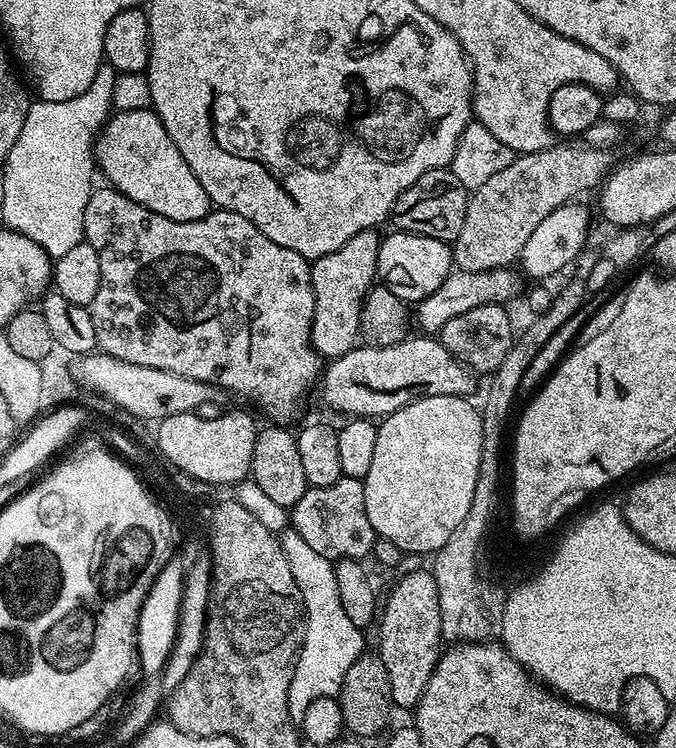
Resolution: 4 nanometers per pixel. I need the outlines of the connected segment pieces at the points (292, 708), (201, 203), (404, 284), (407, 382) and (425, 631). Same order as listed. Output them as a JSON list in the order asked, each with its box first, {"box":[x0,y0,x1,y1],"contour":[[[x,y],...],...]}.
[{"box":[278,530,365,718],"contour":[[[285,530],[279,533],[278,541],[290,566],[290,574],[294,574],[300,602],[304,605],[304,640],[300,644],[288,691],[288,710],[293,717],[300,718],[310,702],[323,696],[339,697],[346,672],[365,651],[365,633],[356,628],[346,610],[342,610],[342,598],[338,598],[338,584],[334,582],[333,561],[310,550],[297,532]]]},{"box":[94,109,210,222],"contour":[[[126,109],[109,115],[106,123],[99,129],[94,140],[94,160],[104,171],[104,176],[109,185],[121,192],[126,198],[146,206],[154,214],[162,214],[171,220],[178,222],[190,222],[203,216],[210,211],[210,201],[206,190],[202,190],[202,182],[194,178],[194,170],[186,166],[186,158],[174,146],[166,126],[160,121],[155,111],[149,109]]]},{"box":[376,230,453,302],"contour":[[[392,230],[380,241],[376,275],[379,283],[388,288],[405,302],[419,302],[434,294],[438,286],[453,271],[453,249],[443,240],[426,238],[413,232]]]},{"box":[319,334,473,418],"contour":[[[416,334],[403,340],[400,344],[373,348],[371,346],[357,346],[346,354],[335,357],[332,364],[323,369],[322,379],[319,381],[320,396],[328,408],[336,412],[345,412],[348,418],[383,418],[406,406],[411,400],[422,396],[463,396],[469,395],[472,388],[473,373],[465,368],[459,360],[455,360],[447,350],[440,345],[439,339],[428,334]]]},{"box":[378,570,442,709],"contour":[[[419,570],[414,572],[405,571],[400,581],[392,588],[388,601],[383,602],[382,611],[378,616],[380,622],[380,649],[379,658],[389,675],[390,690],[392,691],[392,703],[397,709],[415,709],[420,703],[422,694],[426,690],[426,682],[430,682],[430,674],[434,670],[436,661],[439,660],[442,651],[442,618],[438,610],[438,586],[431,571]]]}]

